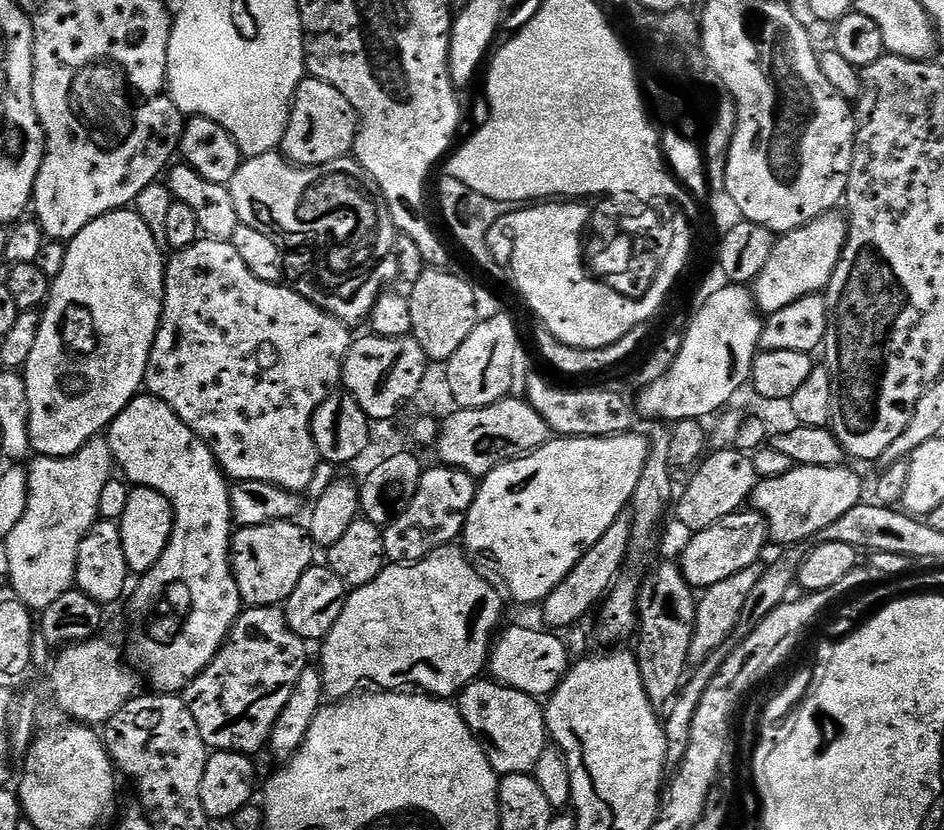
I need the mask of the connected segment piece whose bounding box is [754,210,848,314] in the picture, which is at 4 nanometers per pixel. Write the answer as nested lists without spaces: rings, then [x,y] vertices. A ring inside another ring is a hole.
[[[833,210],[827,216],[814,218],[806,226],[783,233],[777,239],[766,266],[762,266],[762,274],[758,274],[754,282],[754,299],[761,313],[777,312],[790,306],[790,302],[798,302],[798,298],[814,296],[827,289],[848,241],[848,221],[838,213]]]

